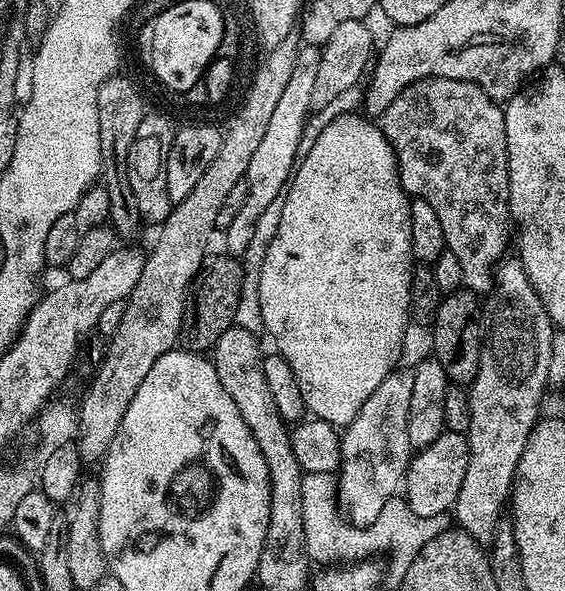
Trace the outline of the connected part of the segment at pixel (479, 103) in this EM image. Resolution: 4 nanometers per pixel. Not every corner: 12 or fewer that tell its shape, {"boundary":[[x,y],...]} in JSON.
{"boundary":[[410,83],[378,124],[434,207],[463,288],[492,292],[514,222],[503,108]]}

